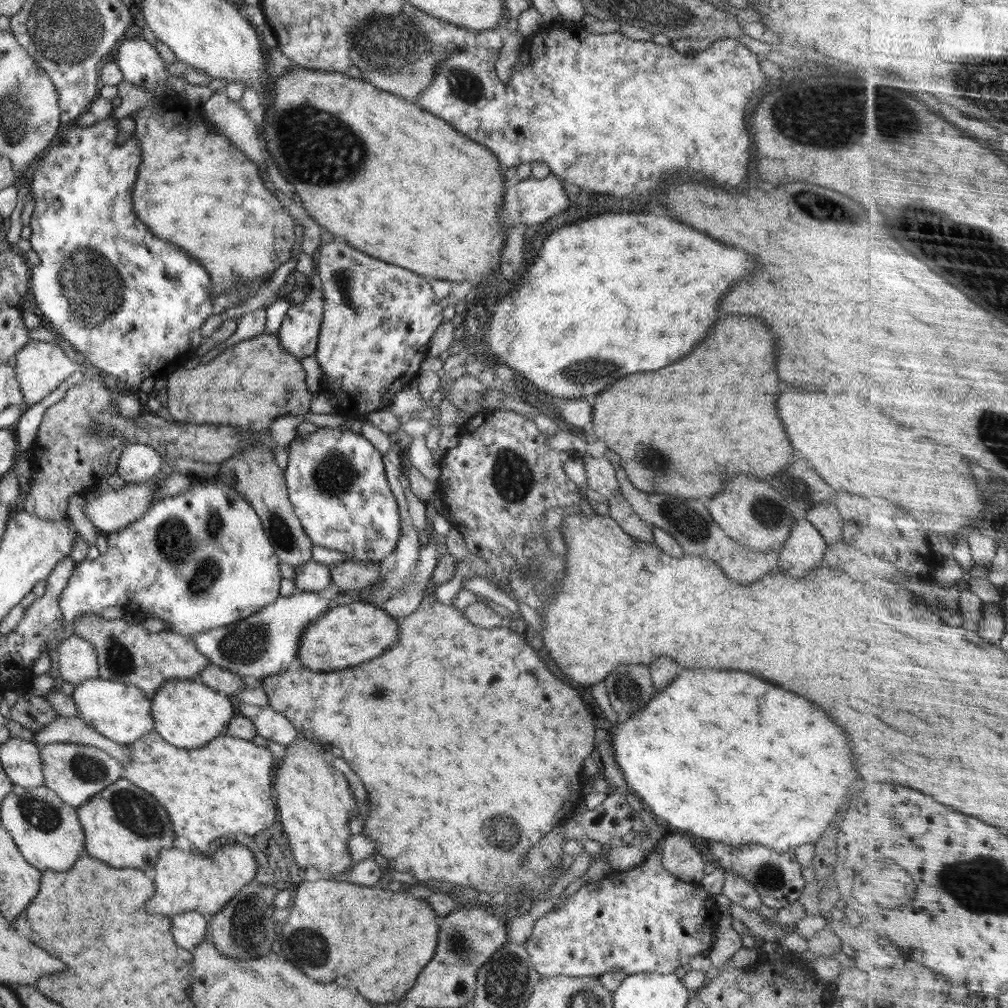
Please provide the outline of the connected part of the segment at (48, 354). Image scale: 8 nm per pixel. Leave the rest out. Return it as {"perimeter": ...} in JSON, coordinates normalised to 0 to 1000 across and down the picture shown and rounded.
{"perimeter":[[[47,338],[28,339],[15,351],[15,355],[16,377],[20,381],[24,399],[31,404],[37,399],[40,400],[50,389],[58,388],[62,379],[81,365],[81,361],[69,357],[58,341]]]}

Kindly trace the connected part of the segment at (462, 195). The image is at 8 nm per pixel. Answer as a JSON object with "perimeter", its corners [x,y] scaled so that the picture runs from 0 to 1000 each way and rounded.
{"perimeter":[[[300,66],[288,67],[284,75],[269,81],[269,90],[266,91],[263,101],[261,125],[259,130],[264,137],[264,149],[272,157],[282,177],[292,184],[303,209],[321,226],[322,231],[329,235],[339,234],[346,243],[353,245],[353,248],[383,259],[385,262],[404,266],[417,274],[424,275],[427,279],[430,277],[446,278],[450,282],[450,280],[466,278],[468,282],[474,282],[476,274],[480,276],[482,272],[490,268],[490,262],[494,264],[496,248],[500,246],[498,228],[503,224],[495,219],[502,179],[493,155],[490,155],[488,150],[480,144],[466,139],[457,131],[452,131],[447,123],[420,109],[412,101],[377,89],[365,80],[346,76],[345,73],[315,71]]]}

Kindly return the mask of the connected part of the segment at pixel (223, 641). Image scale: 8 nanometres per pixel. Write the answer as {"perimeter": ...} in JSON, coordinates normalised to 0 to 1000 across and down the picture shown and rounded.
{"perimeter":[[[294,587],[286,592],[277,590],[270,599],[265,599],[246,613],[218,623],[191,629],[188,634],[191,635],[194,643],[208,655],[209,659],[228,665],[228,667],[238,671],[252,671],[252,673],[259,675],[259,673],[282,667],[297,660],[298,651],[295,650],[295,647],[303,621],[329,603],[328,596],[329,593],[321,593],[321,591],[316,591],[315,588],[312,587]]]}

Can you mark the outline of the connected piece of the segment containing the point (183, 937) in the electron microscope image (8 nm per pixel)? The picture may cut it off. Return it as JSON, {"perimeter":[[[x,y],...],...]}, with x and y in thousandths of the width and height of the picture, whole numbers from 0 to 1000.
{"perimeter":[[[192,904],[171,909],[171,929],[179,940],[190,942],[205,929],[205,911]]]}

